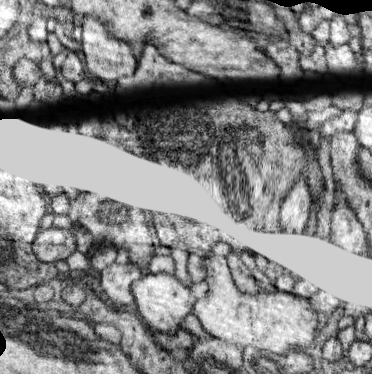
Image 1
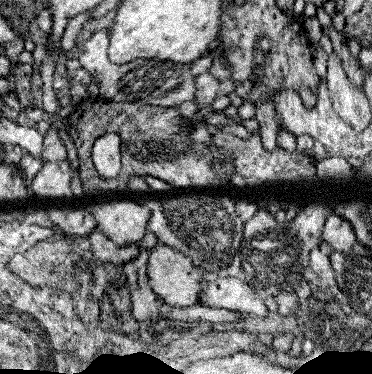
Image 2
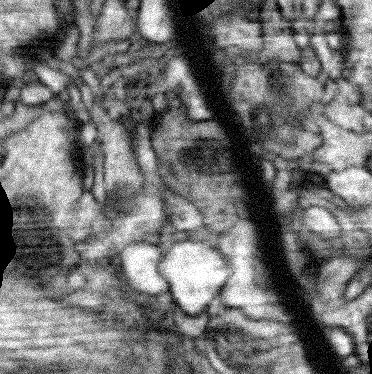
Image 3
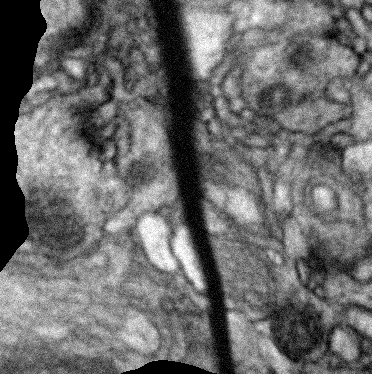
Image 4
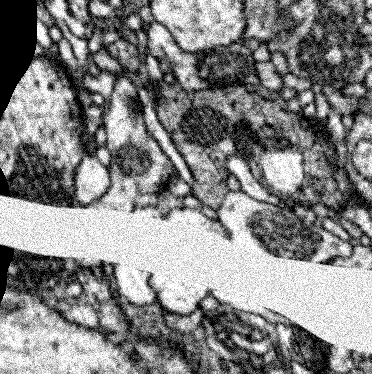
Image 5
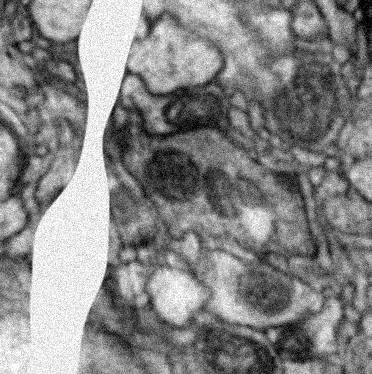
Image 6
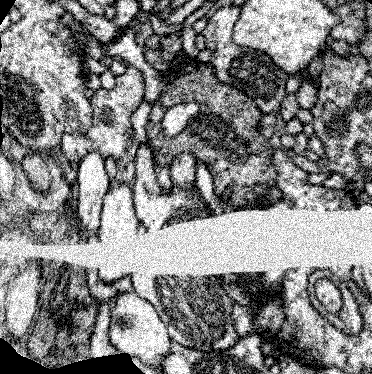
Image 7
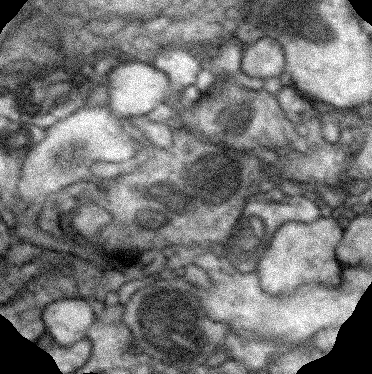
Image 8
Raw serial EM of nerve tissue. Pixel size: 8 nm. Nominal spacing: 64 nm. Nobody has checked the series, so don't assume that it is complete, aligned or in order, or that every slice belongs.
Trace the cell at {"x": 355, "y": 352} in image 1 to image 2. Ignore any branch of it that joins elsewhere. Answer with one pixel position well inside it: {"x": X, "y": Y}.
{"x": 336, "y": 232}

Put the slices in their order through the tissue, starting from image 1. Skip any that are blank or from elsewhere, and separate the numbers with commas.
1, 8, 6, 5, 3, 4, 7, 2

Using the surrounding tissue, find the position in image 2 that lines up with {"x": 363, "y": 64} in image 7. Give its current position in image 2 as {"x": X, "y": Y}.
{"x": 258, "y": 9}

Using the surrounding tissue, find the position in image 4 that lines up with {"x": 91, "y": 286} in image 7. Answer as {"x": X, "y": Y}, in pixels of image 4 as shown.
{"x": 193, "y": 299}

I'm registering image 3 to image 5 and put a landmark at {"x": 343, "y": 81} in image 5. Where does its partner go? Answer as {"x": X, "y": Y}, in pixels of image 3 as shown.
{"x": 291, "y": 155}

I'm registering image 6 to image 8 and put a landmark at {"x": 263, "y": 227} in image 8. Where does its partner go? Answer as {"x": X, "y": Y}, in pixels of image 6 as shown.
{"x": 170, "y": 106}

